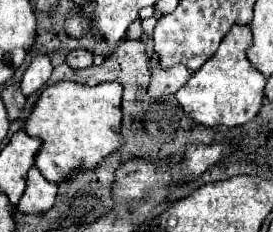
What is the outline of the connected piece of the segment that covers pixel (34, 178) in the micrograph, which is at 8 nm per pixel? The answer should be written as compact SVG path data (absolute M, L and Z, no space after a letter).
M32 167L26 181L26 191L18 203L18 211L22 213L46 213L50 205L56 203L58 185L44 179L44 175Z

